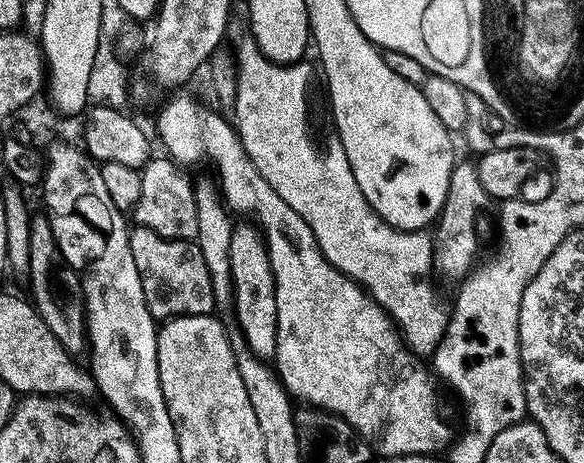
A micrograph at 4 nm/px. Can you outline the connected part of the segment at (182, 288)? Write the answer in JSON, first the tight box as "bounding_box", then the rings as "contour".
{"bounding_box":[131,226,216,318],"contour":[[[140,226],[132,230],[131,243],[138,274],[152,310],[159,311],[163,304],[167,304],[172,318],[209,316],[216,312],[213,279],[205,259],[199,255],[198,244],[163,240],[153,230]]]}

